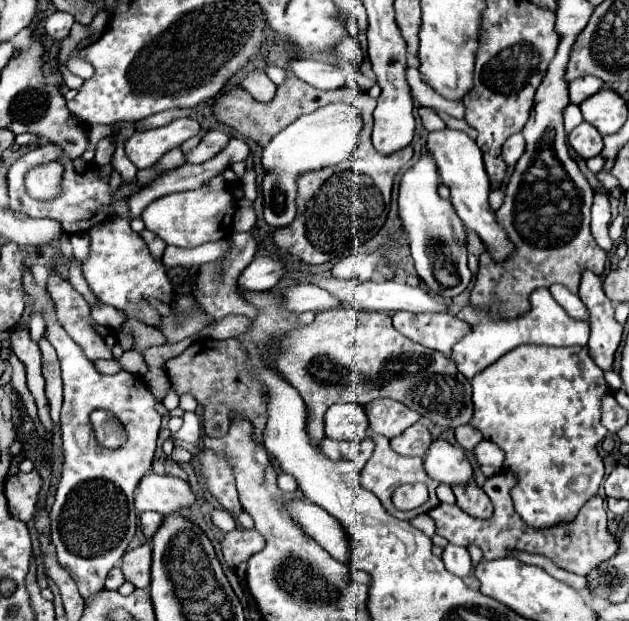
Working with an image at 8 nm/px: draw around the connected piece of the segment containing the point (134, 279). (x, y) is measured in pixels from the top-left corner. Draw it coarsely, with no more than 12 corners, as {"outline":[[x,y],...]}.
{"outline":[[129,221],[95,225],[81,261],[97,299],[159,327],[173,287]]}

